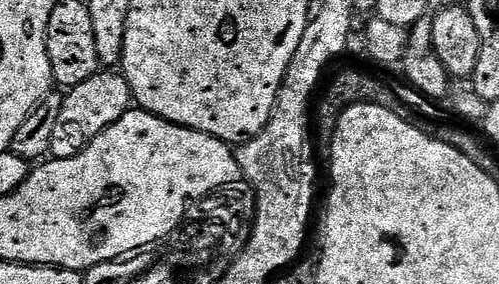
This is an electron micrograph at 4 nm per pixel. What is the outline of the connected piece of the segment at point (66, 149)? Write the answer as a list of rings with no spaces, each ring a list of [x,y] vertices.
[[[97,72],[82,84],[71,87],[63,95],[60,111],[50,140],[52,158],[69,158],[88,147],[110,124],[117,122],[133,105],[128,81],[120,72]]]

